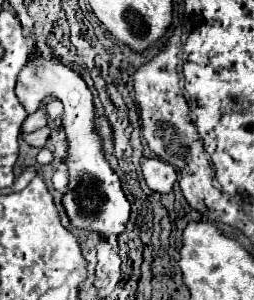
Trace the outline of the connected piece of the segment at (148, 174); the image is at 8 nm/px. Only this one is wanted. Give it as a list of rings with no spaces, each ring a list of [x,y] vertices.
[[[157,157],[143,161],[143,175],[147,185],[157,193],[169,193],[173,189],[173,183],[177,181],[175,169],[169,163],[159,161]]]

